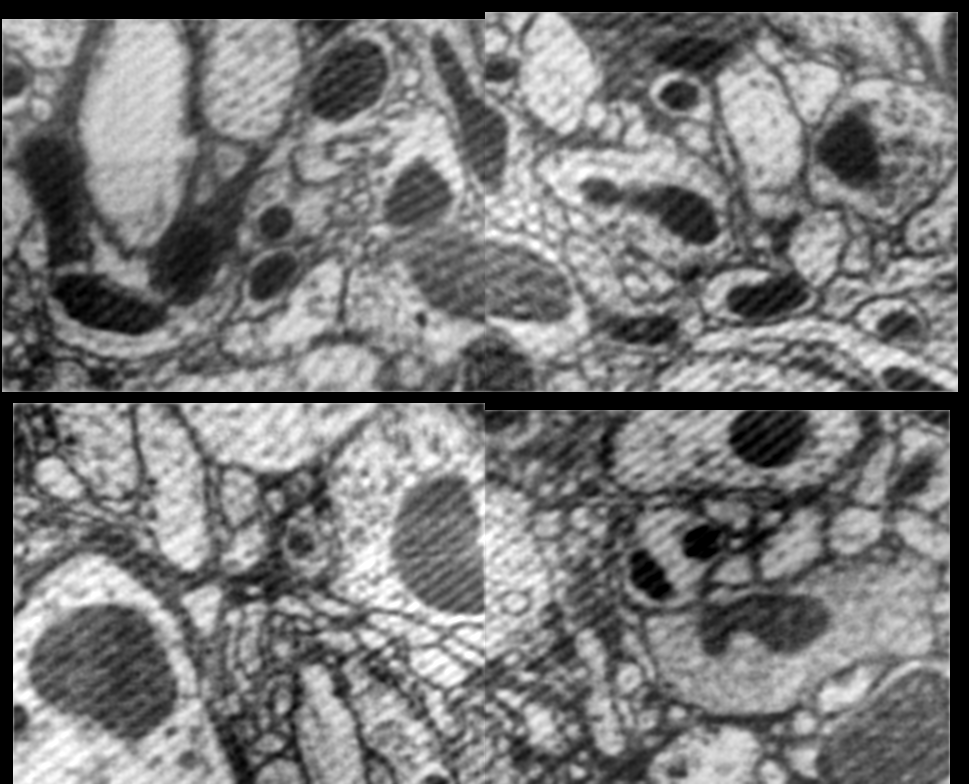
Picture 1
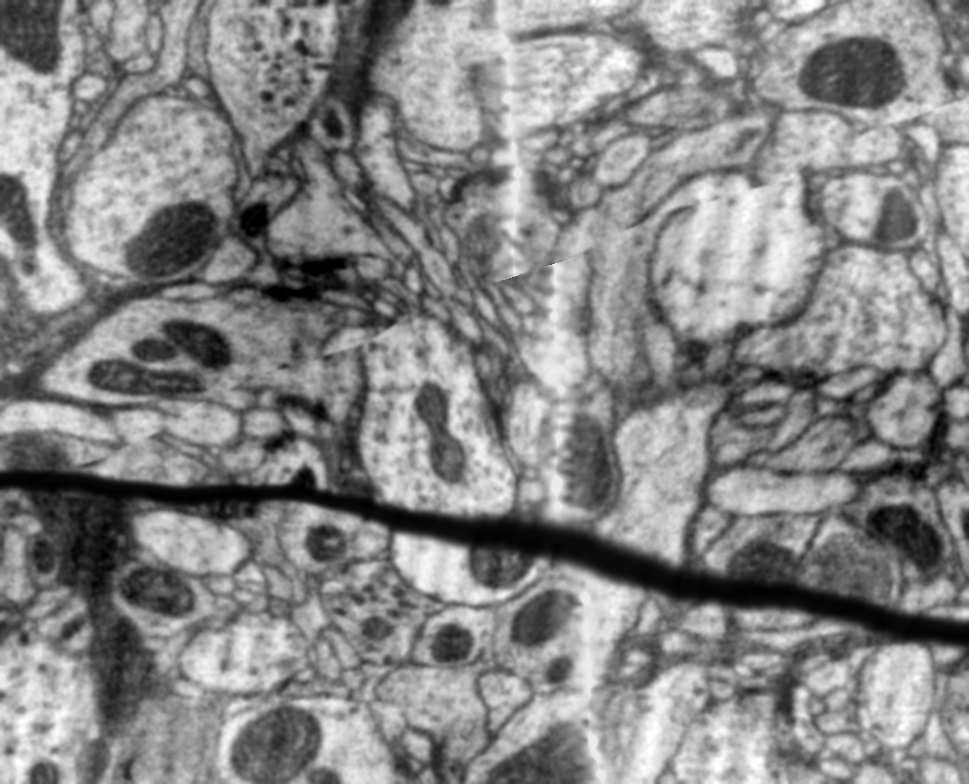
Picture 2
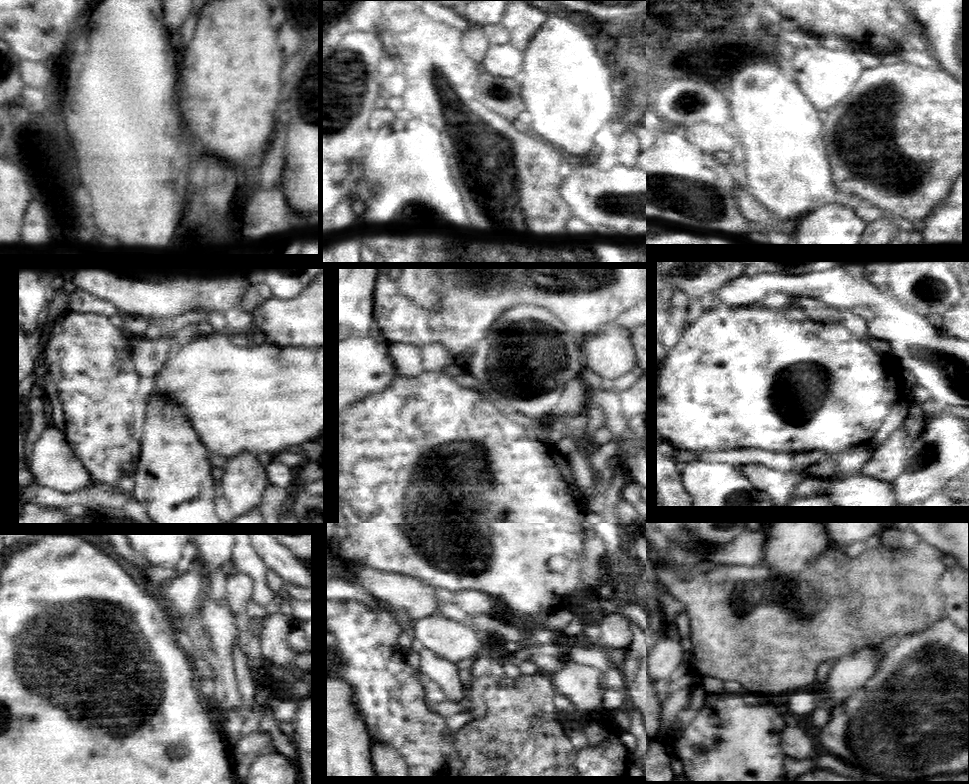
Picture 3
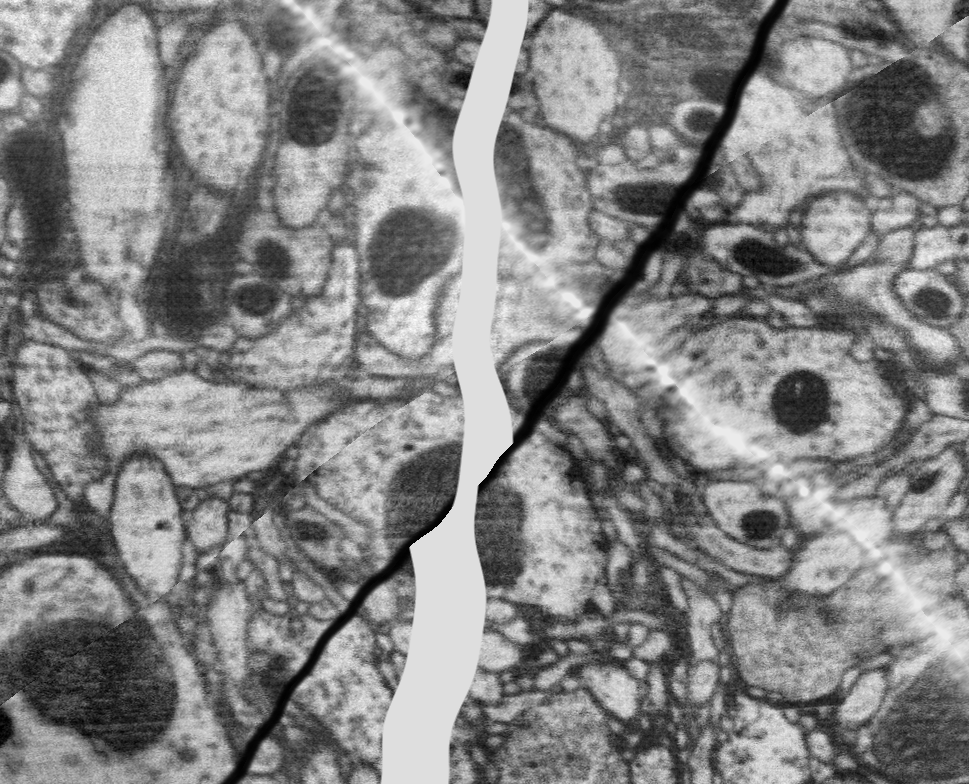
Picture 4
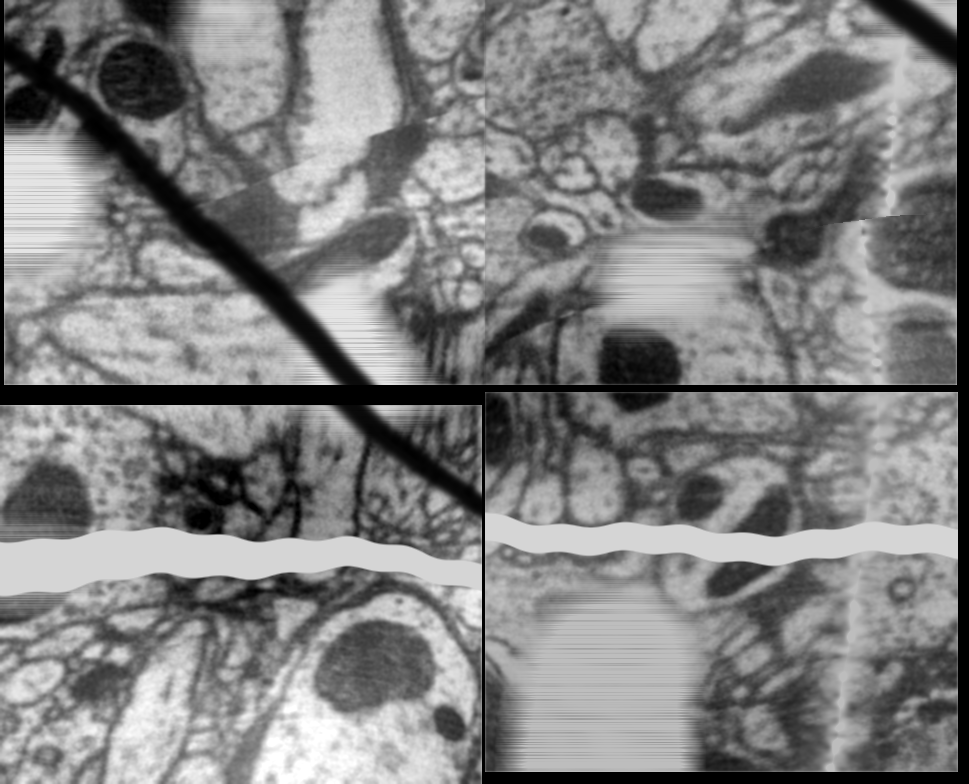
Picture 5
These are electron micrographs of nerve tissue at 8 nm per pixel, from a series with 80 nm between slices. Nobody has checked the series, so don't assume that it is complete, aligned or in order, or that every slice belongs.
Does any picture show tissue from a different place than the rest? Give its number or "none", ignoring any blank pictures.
2

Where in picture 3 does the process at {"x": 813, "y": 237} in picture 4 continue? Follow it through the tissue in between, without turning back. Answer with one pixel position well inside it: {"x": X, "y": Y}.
{"x": 828, "y": 239}

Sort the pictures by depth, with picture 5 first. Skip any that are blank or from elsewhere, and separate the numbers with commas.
5, 1, 3, 4

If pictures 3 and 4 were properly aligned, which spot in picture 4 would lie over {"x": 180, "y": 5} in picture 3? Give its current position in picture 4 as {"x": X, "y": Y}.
{"x": 176, "y": 21}

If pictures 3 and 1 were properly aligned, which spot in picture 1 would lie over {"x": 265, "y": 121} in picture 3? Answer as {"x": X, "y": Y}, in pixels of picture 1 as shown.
{"x": 278, "y": 123}

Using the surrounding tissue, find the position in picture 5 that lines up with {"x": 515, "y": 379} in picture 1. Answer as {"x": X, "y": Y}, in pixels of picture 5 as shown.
{"x": 897, "y": 350}

